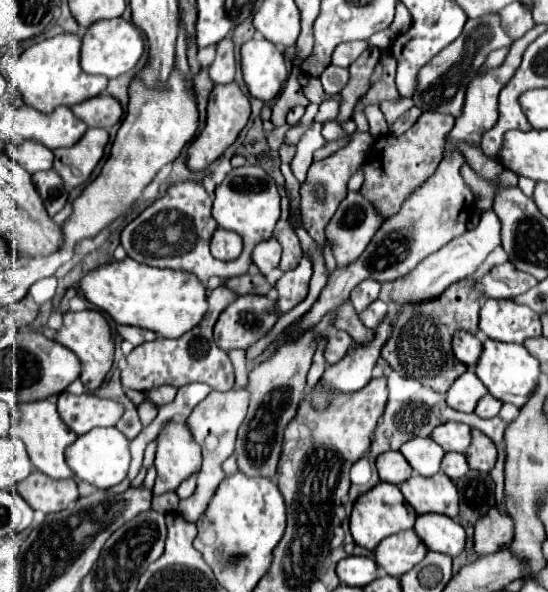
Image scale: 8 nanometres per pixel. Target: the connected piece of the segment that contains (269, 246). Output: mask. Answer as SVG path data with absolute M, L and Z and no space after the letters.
M274 236L266 242L260 242L252 252L252 262L258 266L258 270L268 276L274 268L280 264L280 244L274 240Z

